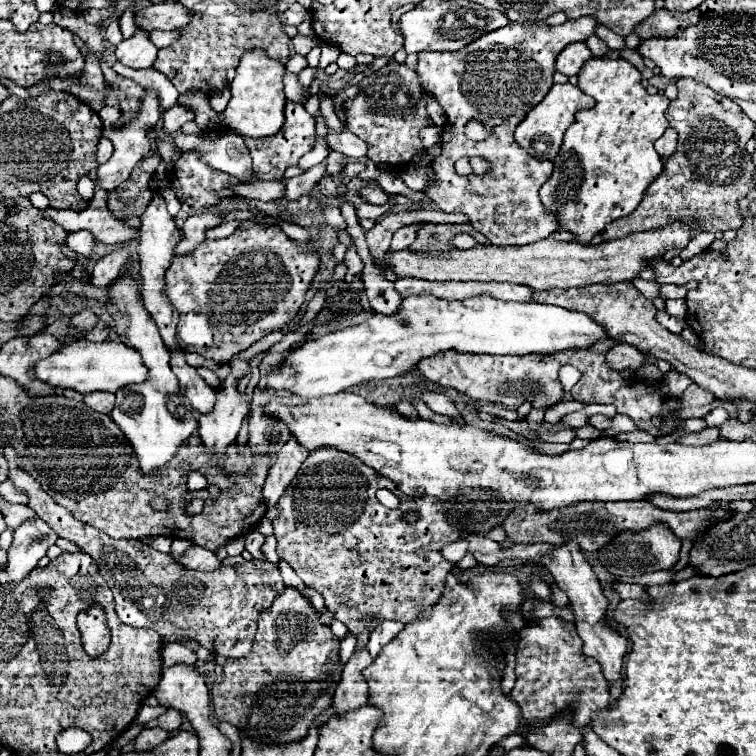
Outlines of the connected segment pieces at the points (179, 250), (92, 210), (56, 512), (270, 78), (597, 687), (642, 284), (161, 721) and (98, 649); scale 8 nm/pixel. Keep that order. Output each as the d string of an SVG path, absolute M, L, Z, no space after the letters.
M231 210L231 212L201 212L201 214L193 214L189 216L183 224L181 230L185 234L185 238L175 246L175 254L189 254L193 252L193 248L197 248L197 244L201 244L201 240L205 240L205 230L207 228L215 228L223 222L231 222L231 220L251 220L247 210Z
M92 170L89 177L94 183L94 194L85 210L57 210L47 206L45 210L39 210L41 216L53 220L67 232L89 230L99 242L105 244L123 244L133 240L137 236L137 228L123 224L107 210L107 192L100 187L96 171Z
M9 440L1 448L9 464L9 480L27 494L29 506L37 512L37 516L45 520L59 538L79 544L83 552L97 562L101 576L115 596L115 610L123 624L157 630L165 642L193 638L211 654L225 658L243 658L251 652L259 612L269 608L275 596L285 588L277 564L255 558L245 560L243 556L227 556L221 568L213 572L199 572L181 566L171 558L171 554L147 548L141 540L109 538L101 530L77 520L69 510L49 498L39 482L17 466L19 456Z
M245 52L237 66L237 76L231 88L231 100L225 112L219 114L223 126L237 130L243 138L267 138L275 136L285 122L285 94L283 94L285 66L277 60L269 60L265 52Z
M557 616L535 620L521 628L519 640L521 644L517 644L517 666L515 666L517 682L511 690L511 696L521 704L525 720L549 720L555 716L555 712L561 712L569 706L573 708L573 724L582 729L590 724L593 712L609 708L611 694L609 686L605 684L605 678L601 676L601 666L581 652L581 638L577 636L573 622L565 622Z
M633 278L633 284L643 292L643 296L647 298L647 300L655 300L655 298L659 298L661 296L661 284L659 282L645 282L645 280L641 280L641 278Z
M167 710L163 716L159 716L159 718L155 718L155 720L149 720L147 722L147 726L151 726L151 728L163 728L163 730L167 730L167 732L173 732L173 730L177 730L179 726L181 726L181 722L183 722L183 716L181 716L181 712L179 710Z
M91 608L81 612L77 624L83 634L83 646L89 656L99 656L109 646L109 628L105 622L105 614L101 608Z

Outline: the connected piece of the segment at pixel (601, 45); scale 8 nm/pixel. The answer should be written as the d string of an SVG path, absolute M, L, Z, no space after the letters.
M595 34L587 38L587 46L591 48L591 52L593 52L595 56L605 56L605 54L607 54L607 50L609 50L609 48L605 46L605 42L603 42L601 38L597 38Z

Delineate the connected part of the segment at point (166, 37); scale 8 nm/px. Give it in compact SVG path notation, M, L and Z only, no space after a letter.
M175 30L175 32L151 32L149 38L153 38L153 44L157 48L165 48L165 46L173 44L175 40L179 40L179 36L181 36L181 32Z

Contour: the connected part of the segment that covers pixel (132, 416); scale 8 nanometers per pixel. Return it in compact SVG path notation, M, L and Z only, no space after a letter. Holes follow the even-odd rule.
M125 274L115 280L115 284L109 288L109 294L113 300L113 306L109 306L109 314L117 322L115 332L119 334L121 342L131 344L133 348L137 348L137 352L141 352L149 368L149 380L145 380L145 384L129 384L129 388L121 388L115 394L117 402L111 412L111 418L121 428L129 446L133 448L139 460L141 474L151 476L179 452L179 448L199 428L199 424L197 424L193 406L179 390L179 382L171 372L169 350L163 344L149 312L141 304L137 282ZM167 408L171 408L171 412Z

